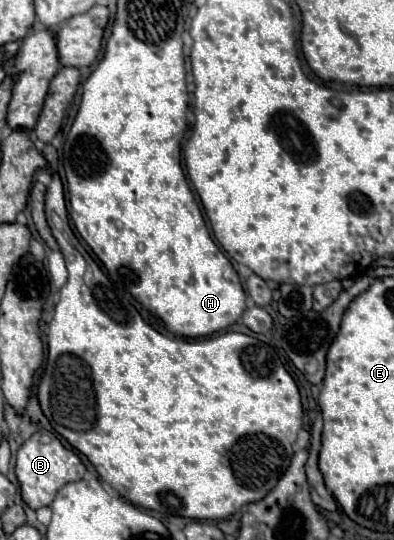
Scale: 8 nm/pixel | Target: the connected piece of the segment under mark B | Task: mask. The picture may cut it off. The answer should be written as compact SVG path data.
M40 430L40 432L34 432L34 434L20 446L20 450L16 454L16 478L20 482L22 500L32 510L38 510L38 508L50 506L54 496L58 494L58 490L64 484L82 480L86 466L82 464L82 460L72 450L64 448L62 442L52 432Z

